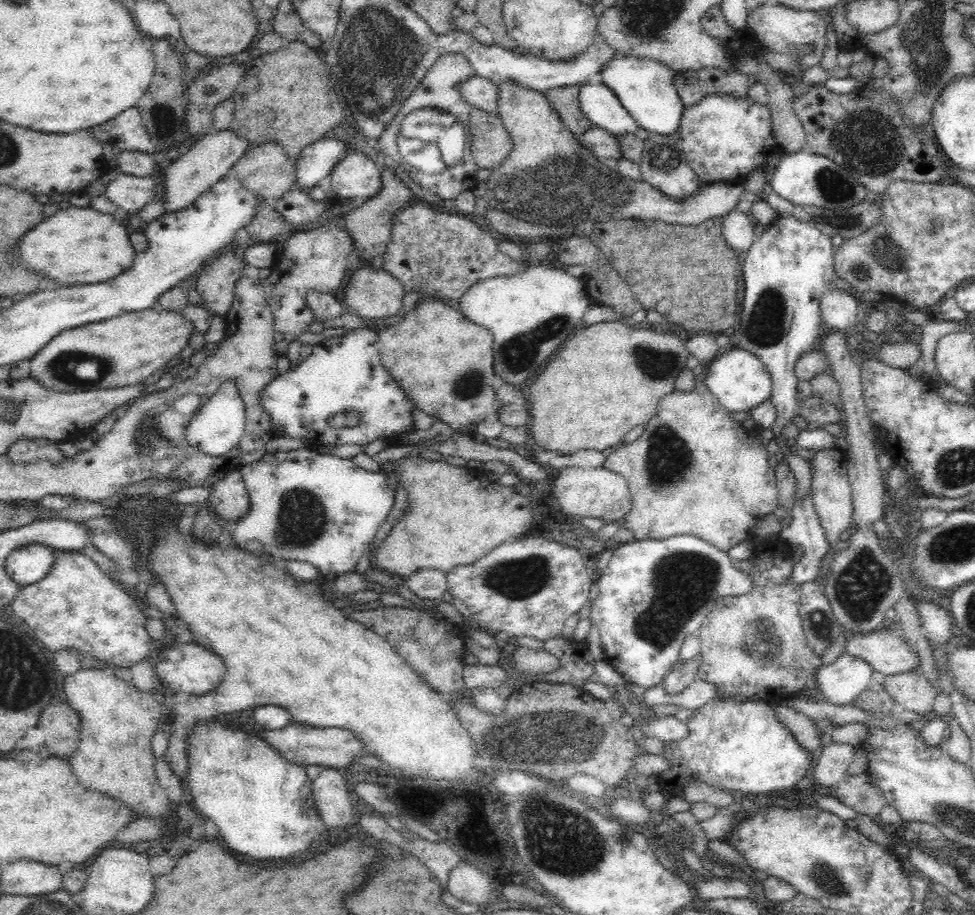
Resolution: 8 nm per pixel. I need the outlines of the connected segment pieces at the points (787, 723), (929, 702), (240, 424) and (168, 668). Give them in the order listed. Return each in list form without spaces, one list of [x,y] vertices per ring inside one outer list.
[[[780,705],[776,707],[775,711],[780,722],[794,735],[796,743],[798,743],[804,751],[808,751],[810,755],[814,754],[816,756],[821,748],[821,742],[812,720],[802,714],[802,712],[788,707],[788,705]]]
[[[919,664],[916,667],[901,674],[888,676],[883,685],[896,703],[921,717],[933,710],[937,692],[924,673],[920,671]]]
[[[228,380],[222,388],[212,397],[207,397],[207,402],[202,410],[189,421],[185,428],[186,438],[192,448],[197,448],[212,457],[226,457],[232,455],[243,435],[246,426],[246,411],[244,402],[238,393],[234,380]]]
[[[194,642],[175,643],[173,647],[162,647],[162,658],[155,660],[155,674],[166,688],[169,698],[185,698],[212,692],[224,680],[226,667],[222,658],[208,648]]]

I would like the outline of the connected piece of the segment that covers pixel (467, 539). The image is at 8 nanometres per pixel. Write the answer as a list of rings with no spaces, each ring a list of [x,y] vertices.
[[[406,456],[390,463],[380,463],[380,471],[386,474],[391,470],[398,475],[398,486],[408,492],[406,514],[394,524],[388,538],[378,547],[373,566],[392,575],[404,578],[422,569],[436,569],[444,573],[453,568],[472,564],[486,556],[493,548],[503,542],[518,539],[530,530],[532,508],[530,496],[518,493],[509,486],[498,485],[495,478],[488,478],[483,469],[452,466],[445,462],[433,462],[419,456]]]

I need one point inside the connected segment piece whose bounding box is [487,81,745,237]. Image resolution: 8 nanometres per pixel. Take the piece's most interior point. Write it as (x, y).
(548, 179)

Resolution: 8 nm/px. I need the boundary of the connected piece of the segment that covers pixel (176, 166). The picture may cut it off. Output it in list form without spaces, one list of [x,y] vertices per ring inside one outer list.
[[[230,129],[200,136],[185,154],[173,157],[170,164],[166,164],[166,172],[162,172],[163,179],[166,179],[163,181],[163,213],[176,212],[190,206],[203,192],[232,172],[233,164],[248,148],[246,139],[238,137]]]

